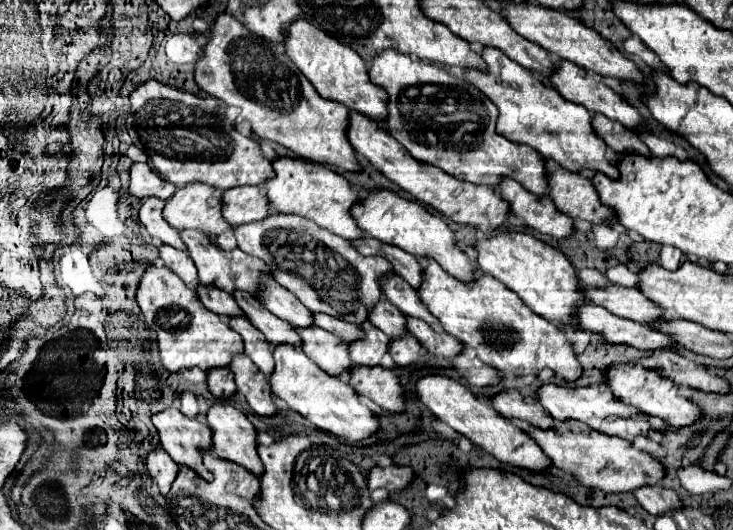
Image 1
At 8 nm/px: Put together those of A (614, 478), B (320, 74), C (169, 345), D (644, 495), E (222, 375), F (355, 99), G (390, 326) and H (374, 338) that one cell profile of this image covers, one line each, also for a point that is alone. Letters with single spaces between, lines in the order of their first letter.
A
B F
C
D
E
G
H

